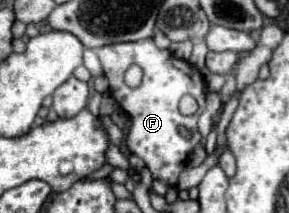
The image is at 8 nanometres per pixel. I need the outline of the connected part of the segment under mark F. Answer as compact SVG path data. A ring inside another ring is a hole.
M151 38L139 42L107 44L105 48L99 48L97 54L103 66L103 74L109 80L111 94L131 122L125 140L129 152L137 154L145 162L155 180L161 180L167 186L177 186L179 174L183 172L189 154L201 140L197 118L205 110L205 84L199 70L189 62L175 58L169 50L159 50ZM127 64L137 64L143 68L143 80L137 88L129 88L123 82ZM185 94L195 96L195 100L199 102L199 110L193 116L183 116L177 108L179 100Z

